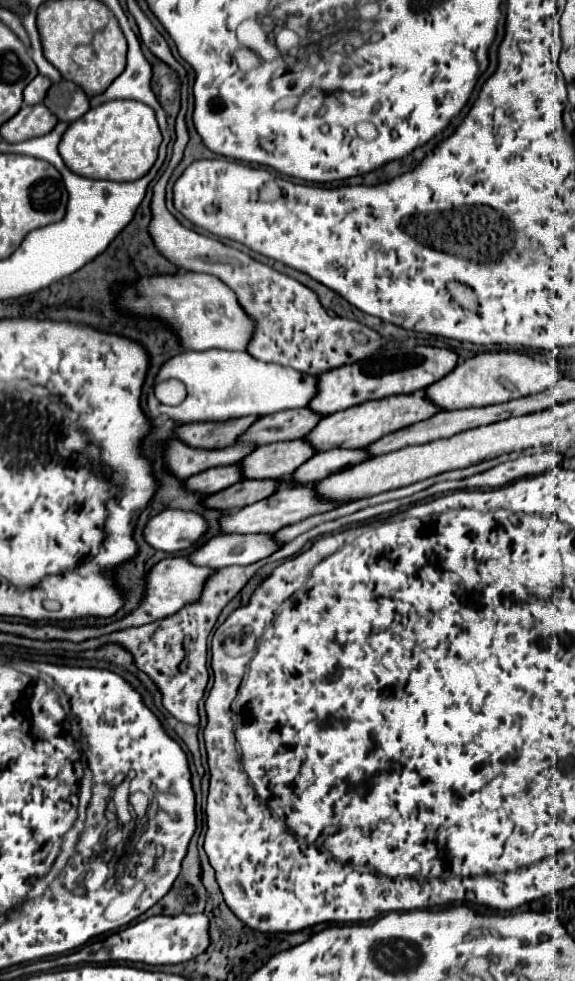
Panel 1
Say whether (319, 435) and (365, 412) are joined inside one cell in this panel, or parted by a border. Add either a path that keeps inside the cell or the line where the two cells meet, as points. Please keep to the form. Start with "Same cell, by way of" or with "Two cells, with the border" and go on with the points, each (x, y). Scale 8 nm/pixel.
Same cell, by way of (342, 425)

